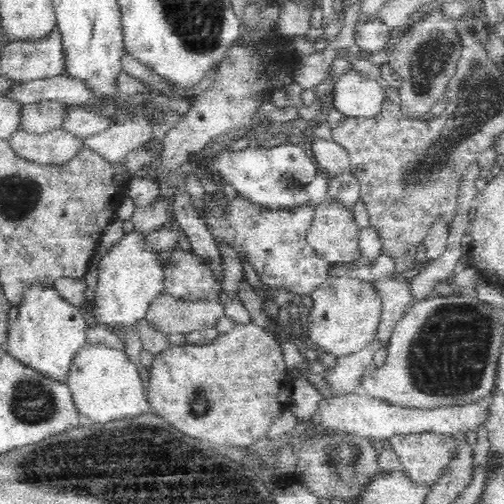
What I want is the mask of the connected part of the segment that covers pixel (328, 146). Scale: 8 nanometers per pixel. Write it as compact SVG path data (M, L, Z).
M316 137L313 141L312 150L319 168L330 178L351 168L351 160L347 150L333 138Z

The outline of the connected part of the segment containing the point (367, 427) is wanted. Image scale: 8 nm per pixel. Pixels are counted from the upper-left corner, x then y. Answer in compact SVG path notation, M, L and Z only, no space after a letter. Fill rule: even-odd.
M355 391L340 394L336 398L323 398L318 403L318 416L315 418L321 430L345 430L345 432L355 432L371 439L389 439L396 432L408 434L408 432L424 432L424 430L455 435L460 430L474 430L474 426L480 422L484 424L486 407L487 403L483 400L434 408L403 407L391 405L384 399Z

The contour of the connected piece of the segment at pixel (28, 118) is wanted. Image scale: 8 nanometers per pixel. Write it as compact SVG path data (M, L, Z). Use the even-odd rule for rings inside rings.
M38 100L25 104L22 110L22 127L30 131L46 132L64 128L64 120L70 116L70 105L62 100Z

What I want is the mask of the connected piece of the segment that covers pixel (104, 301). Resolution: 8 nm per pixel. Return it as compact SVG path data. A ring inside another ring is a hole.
M132 230L128 234L119 236L101 255L98 265L98 281L97 290L94 298L96 303L96 311L93 315L98 324L104 324L114 328L119 326L133 326L136 319L142 319L145 316L145 310L148 308L149 302L155 299L157 294L164 290L165 278L164 270L166 270L167 255L156 251L152 241L148 239L149 234Z

